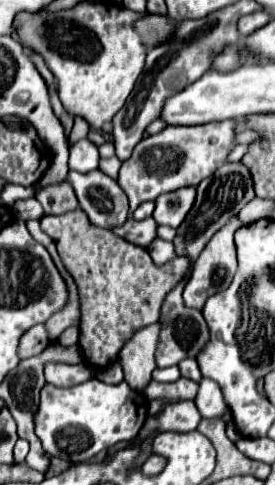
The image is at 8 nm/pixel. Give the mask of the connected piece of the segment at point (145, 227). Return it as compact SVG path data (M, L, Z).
M153 217L145 221L127 221L123 227L113 229L113 233L123 239L129 239L131 243L149 247L153 239L157 239L157 223Z

